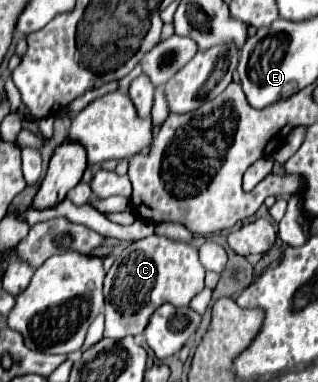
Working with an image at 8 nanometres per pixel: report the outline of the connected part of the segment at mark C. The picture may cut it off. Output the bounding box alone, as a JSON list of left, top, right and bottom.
[104,235,204,339]

